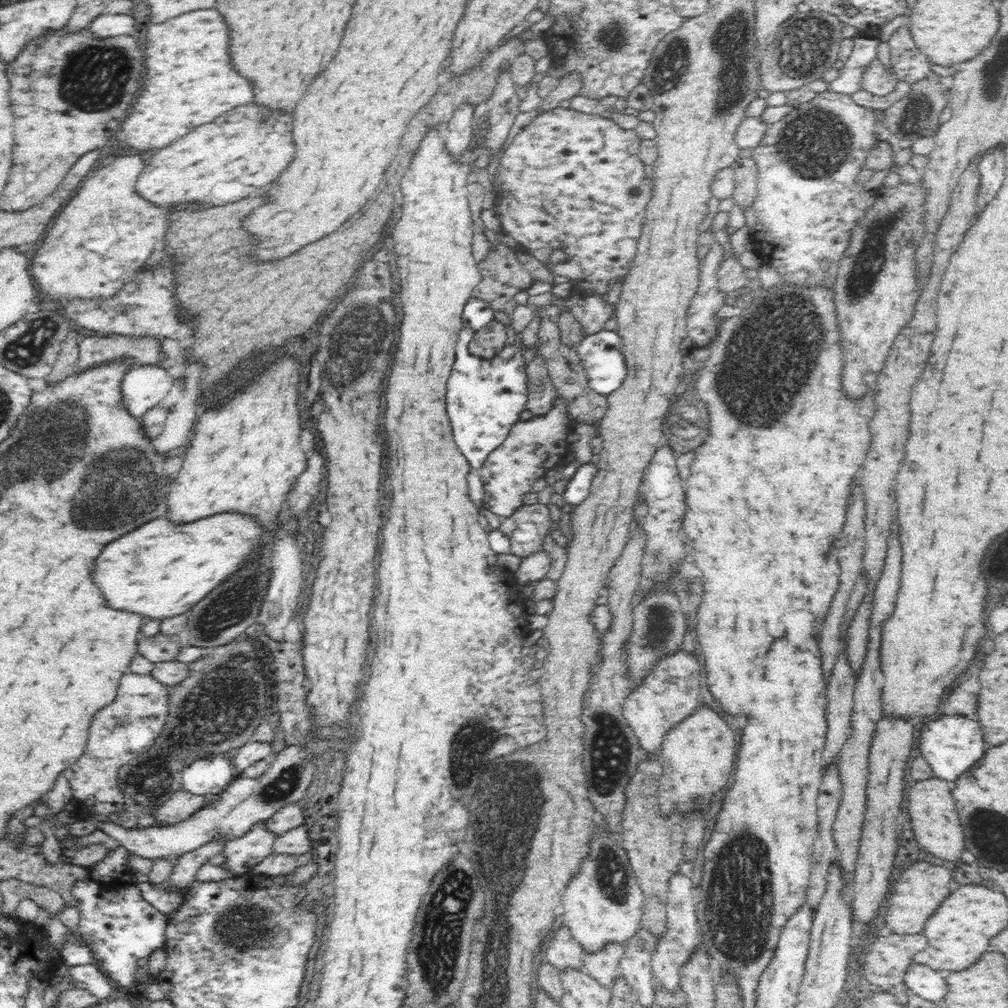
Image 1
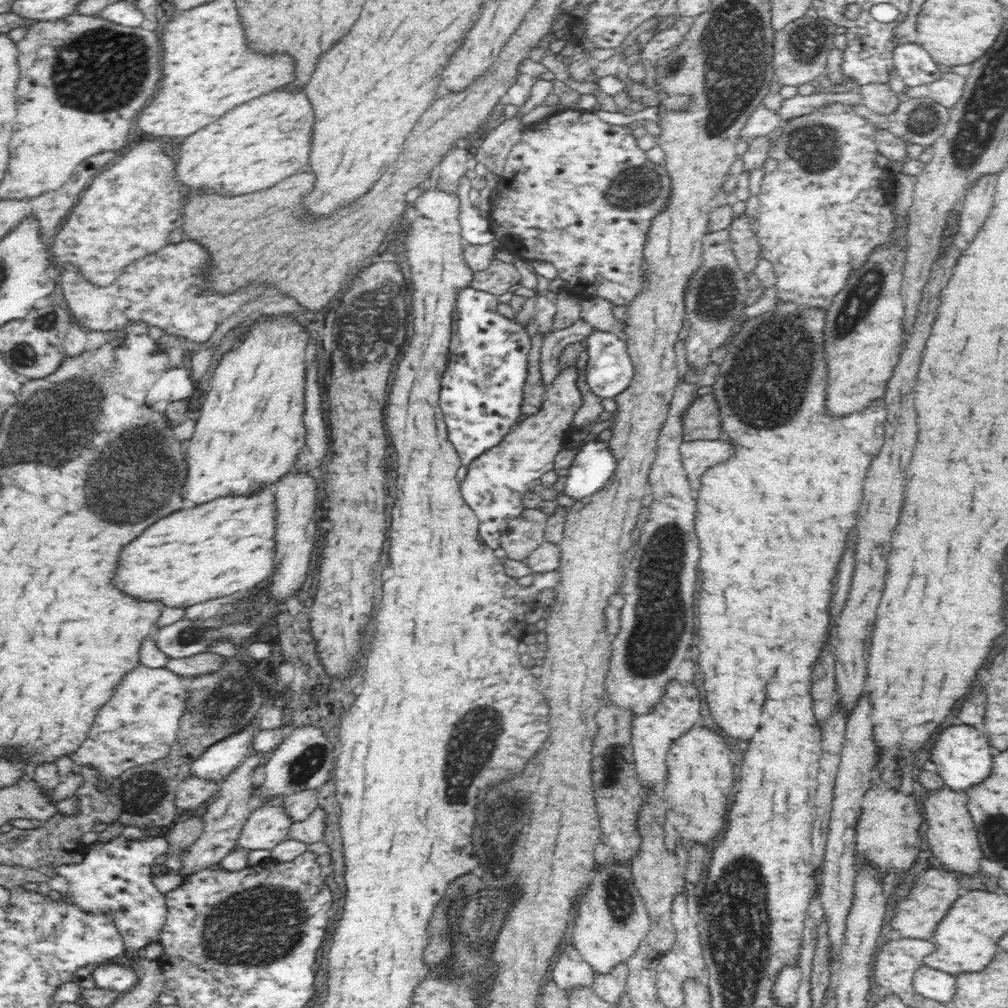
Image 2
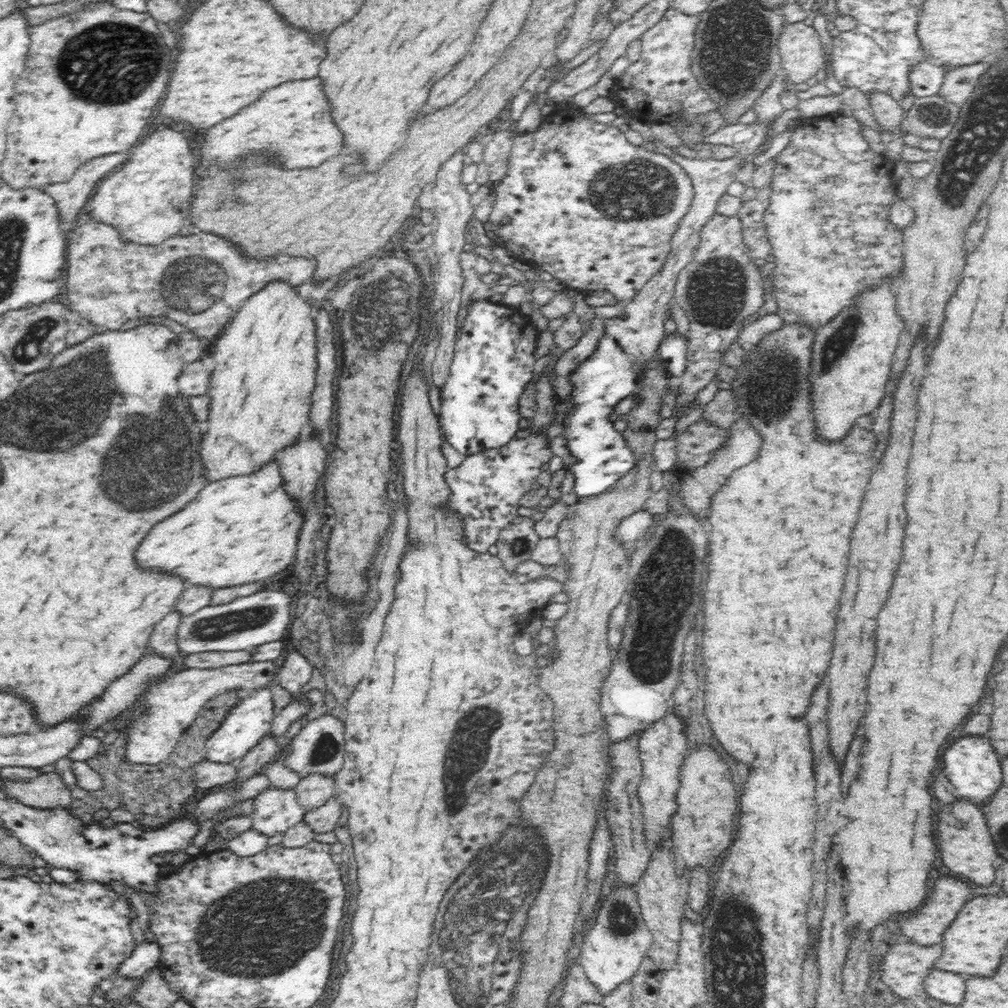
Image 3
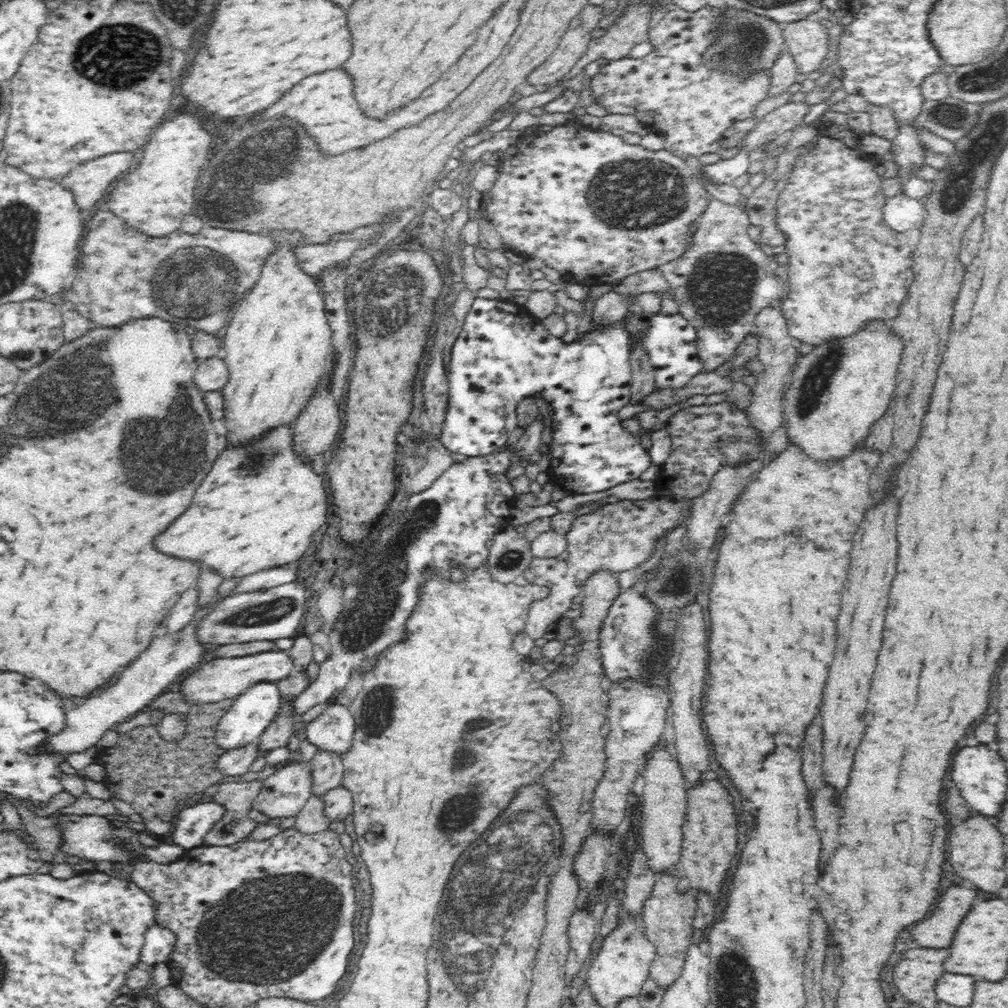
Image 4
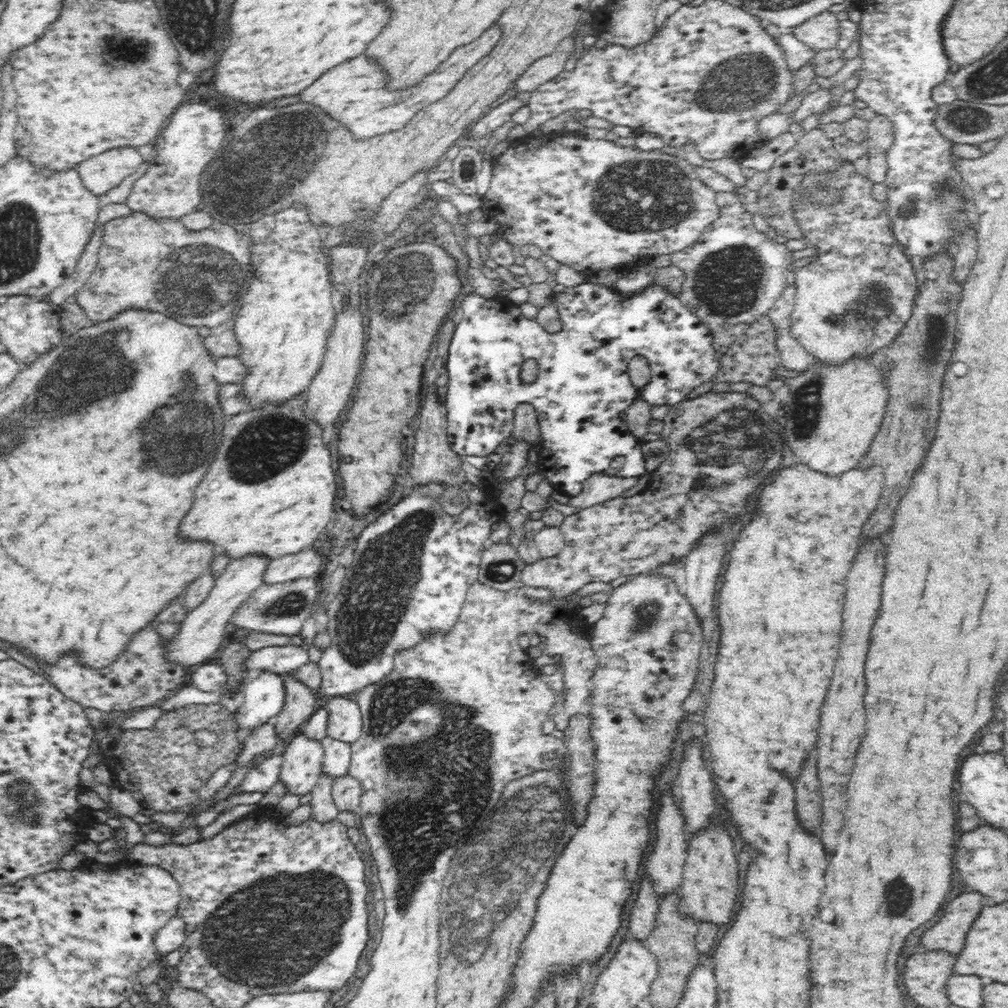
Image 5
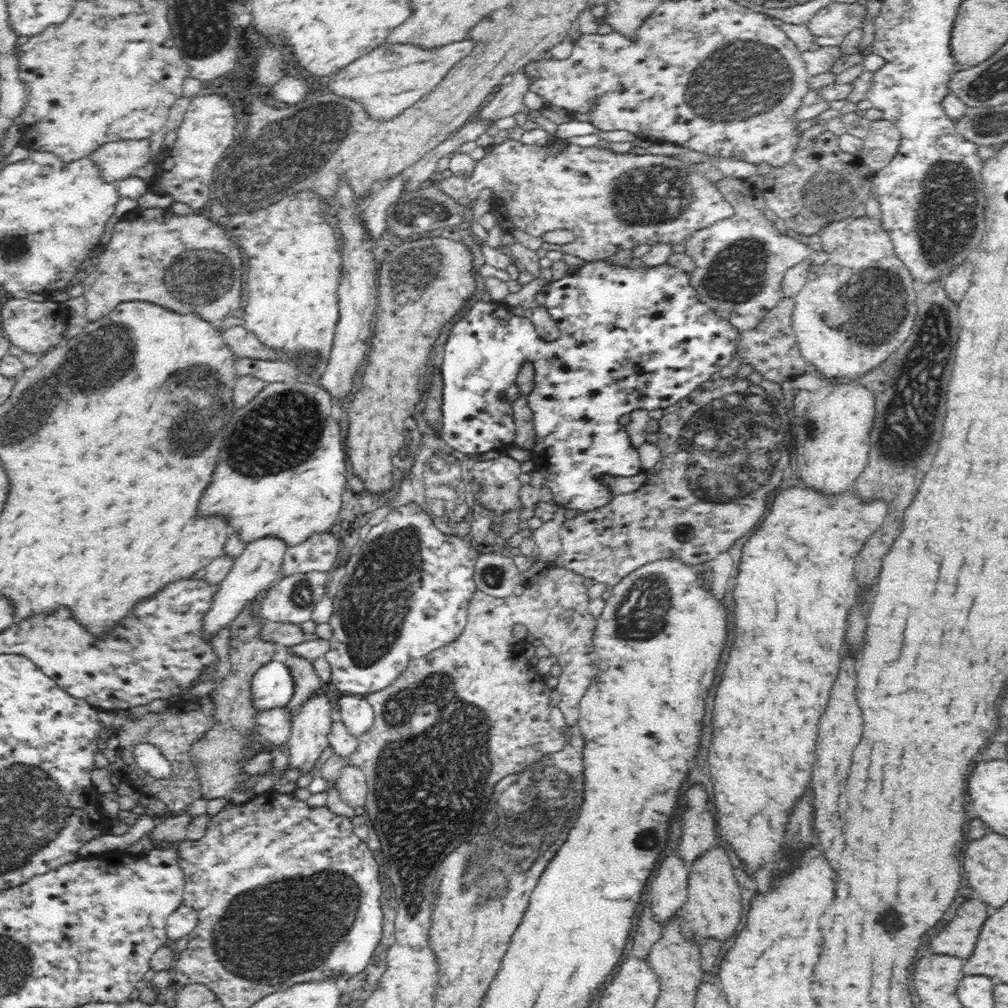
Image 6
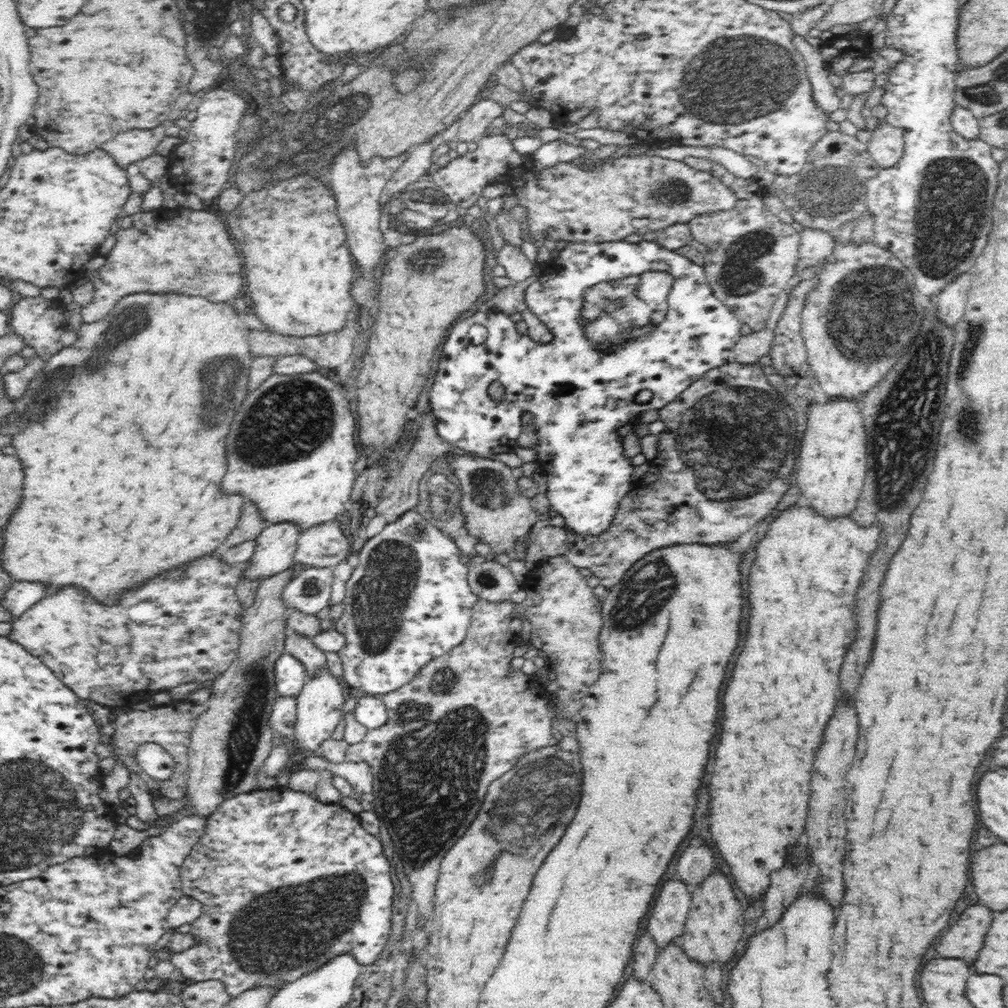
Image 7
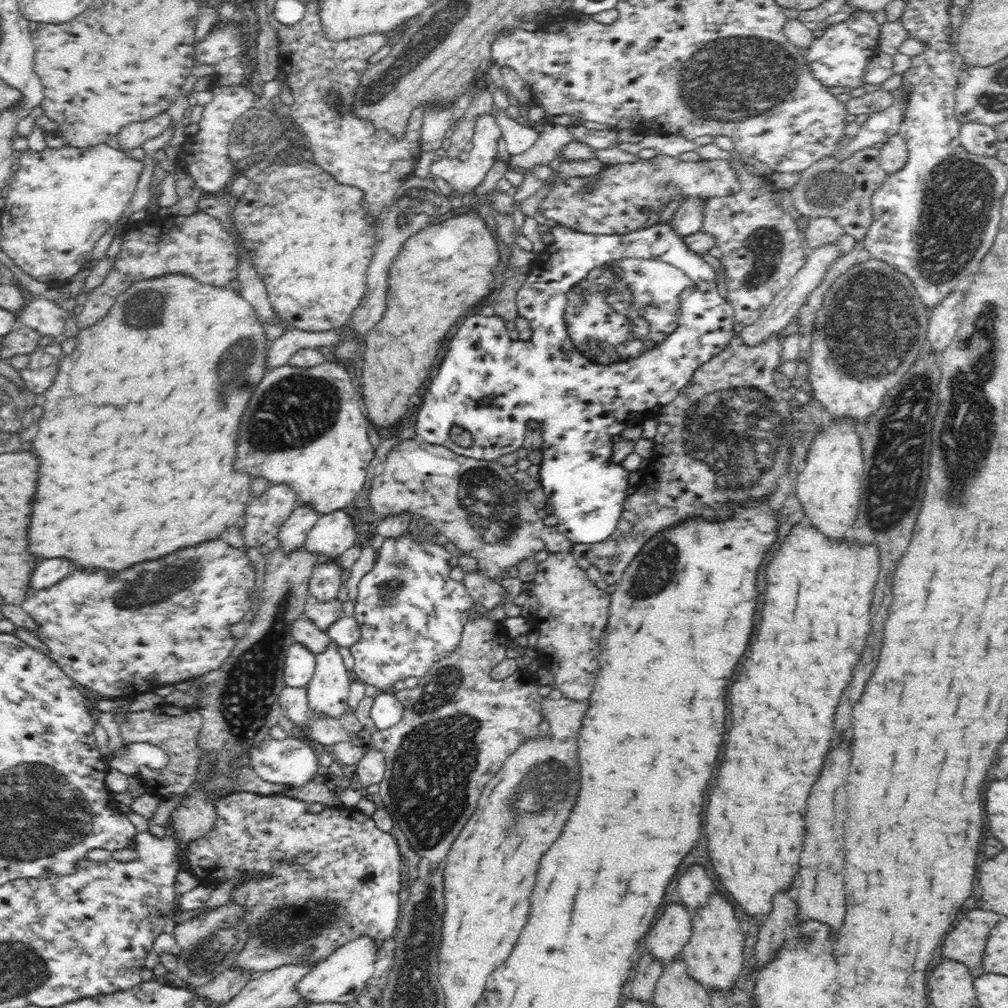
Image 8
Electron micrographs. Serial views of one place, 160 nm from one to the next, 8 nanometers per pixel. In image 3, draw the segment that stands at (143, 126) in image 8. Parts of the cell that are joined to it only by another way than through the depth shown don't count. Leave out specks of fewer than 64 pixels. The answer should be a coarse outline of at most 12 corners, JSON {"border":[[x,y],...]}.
{"border":[[107,154],[80,165],[70,182],[44,185],[54,199],[62,230],[76,216],[96,184],[130,158]]}

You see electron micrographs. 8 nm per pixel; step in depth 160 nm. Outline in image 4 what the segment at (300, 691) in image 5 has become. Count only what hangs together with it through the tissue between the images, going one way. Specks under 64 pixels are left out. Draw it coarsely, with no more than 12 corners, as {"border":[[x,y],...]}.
{"border":[[293,700],[259,736],[259,752],[287,747],[299,726]]}

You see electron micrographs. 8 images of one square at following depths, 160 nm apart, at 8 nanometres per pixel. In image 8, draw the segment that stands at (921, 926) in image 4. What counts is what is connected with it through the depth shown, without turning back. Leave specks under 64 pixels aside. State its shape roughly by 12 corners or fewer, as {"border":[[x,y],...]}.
{"border":[[968,912],[944,938],[946,958],[984,974],[982,956],[998,916]]}

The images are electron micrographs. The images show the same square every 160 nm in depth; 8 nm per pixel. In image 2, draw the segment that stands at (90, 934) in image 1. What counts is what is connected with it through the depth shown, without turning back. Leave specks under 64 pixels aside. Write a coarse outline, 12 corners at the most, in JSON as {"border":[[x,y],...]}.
{"border":[[167,830],[84,846],[52,868],[82,912],[109,914],[122,964],[159,942],[167,906],[150,866]]}

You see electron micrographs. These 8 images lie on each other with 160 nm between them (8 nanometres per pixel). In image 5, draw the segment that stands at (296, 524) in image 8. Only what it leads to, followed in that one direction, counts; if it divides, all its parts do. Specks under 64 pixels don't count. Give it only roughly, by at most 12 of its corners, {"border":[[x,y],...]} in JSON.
{"border":[[270,558],[232,559],[185,616],[165,658],[200,665],[231,633],[229,618],[259,586]]}

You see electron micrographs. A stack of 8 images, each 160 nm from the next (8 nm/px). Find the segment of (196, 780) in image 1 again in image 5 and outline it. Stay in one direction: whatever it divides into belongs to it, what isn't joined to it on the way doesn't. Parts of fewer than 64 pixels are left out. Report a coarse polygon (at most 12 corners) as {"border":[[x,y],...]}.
{"border":[[256,672],[242,684],[238,729],[266,724],[282,710],[281,675]]}

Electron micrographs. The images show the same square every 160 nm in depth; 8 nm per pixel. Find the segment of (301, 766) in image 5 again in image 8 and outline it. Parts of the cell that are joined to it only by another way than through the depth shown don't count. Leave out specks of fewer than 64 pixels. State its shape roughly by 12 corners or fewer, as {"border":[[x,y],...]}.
{"border":[[331,641],[307,684],[309,710],[340,719],[350,669]]}

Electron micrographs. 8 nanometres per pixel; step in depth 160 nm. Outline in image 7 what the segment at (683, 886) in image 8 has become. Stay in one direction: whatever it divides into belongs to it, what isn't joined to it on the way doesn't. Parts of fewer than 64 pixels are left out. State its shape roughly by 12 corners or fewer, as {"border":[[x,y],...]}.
{"border":[[690,846],[676,860],[678,878],[694,888],[720,860],[706,846]]}

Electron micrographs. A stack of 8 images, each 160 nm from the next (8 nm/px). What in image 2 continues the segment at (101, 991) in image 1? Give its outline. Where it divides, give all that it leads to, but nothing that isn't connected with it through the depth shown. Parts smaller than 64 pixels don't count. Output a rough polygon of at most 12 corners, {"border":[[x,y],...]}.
{"border":[[120,961],[92,972],[96,989],[120,993],[139,981],[130,964]]}

